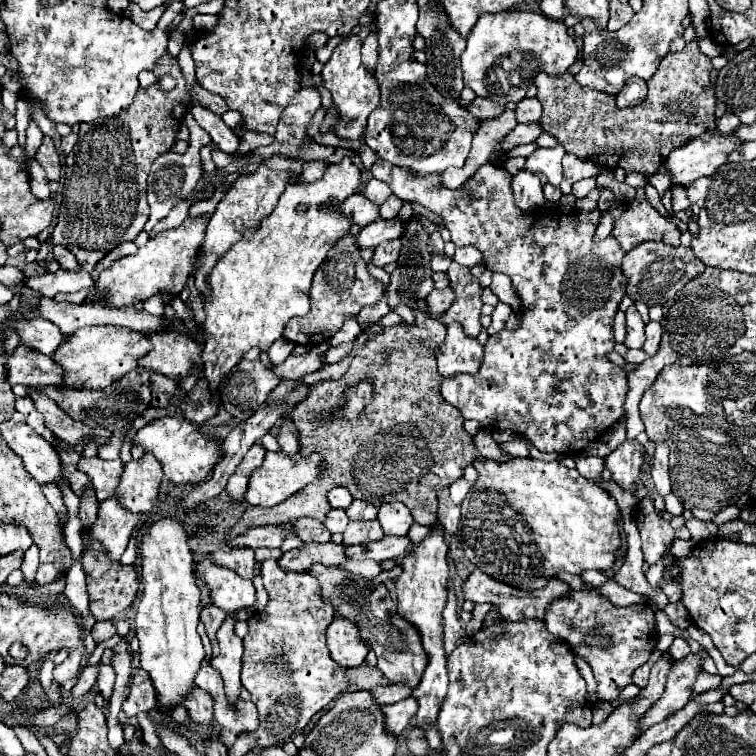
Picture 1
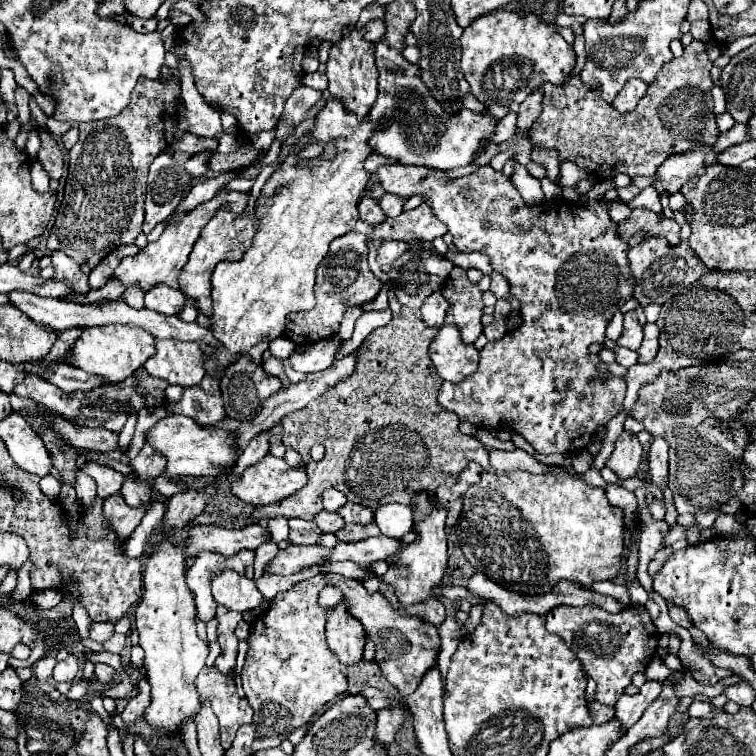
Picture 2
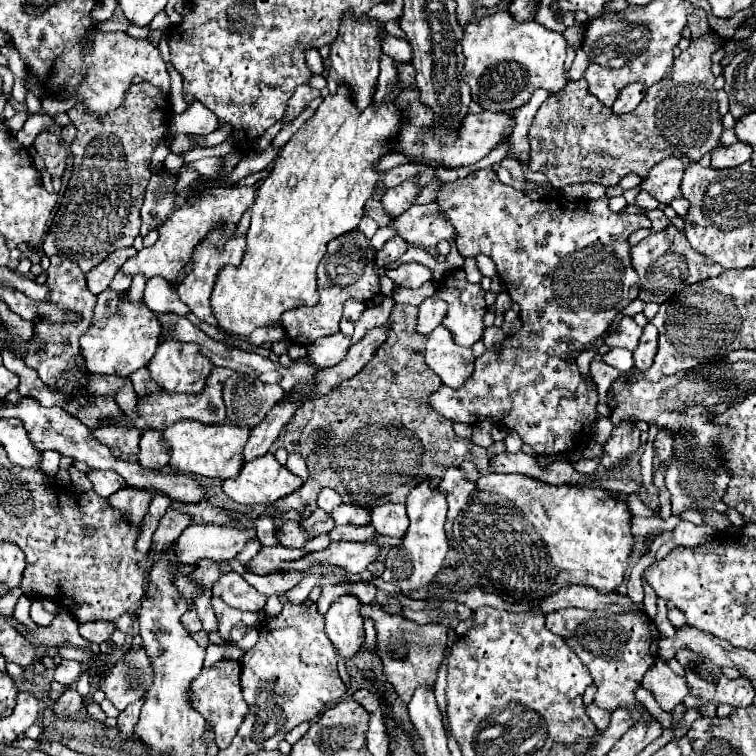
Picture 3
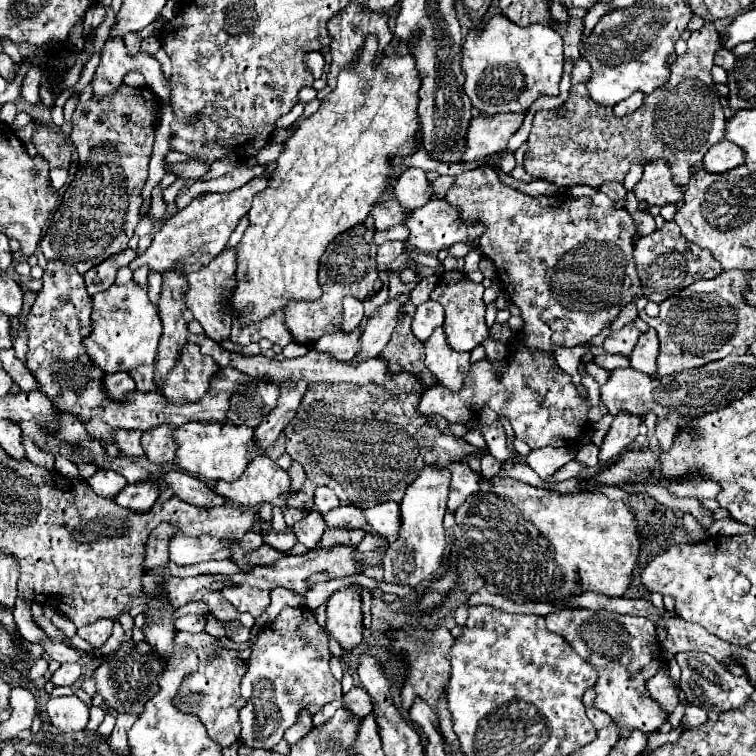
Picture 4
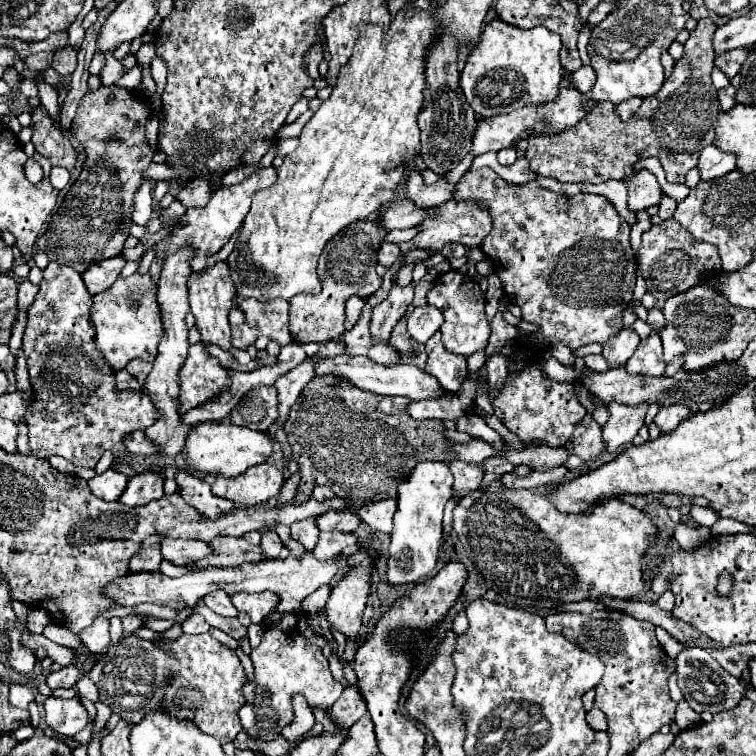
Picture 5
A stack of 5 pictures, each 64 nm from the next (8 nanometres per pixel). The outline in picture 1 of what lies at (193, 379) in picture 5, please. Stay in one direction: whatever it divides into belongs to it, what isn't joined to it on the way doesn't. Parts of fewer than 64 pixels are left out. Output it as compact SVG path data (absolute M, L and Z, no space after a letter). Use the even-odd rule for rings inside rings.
M154 332L146 334L154 344L154 350L140 360L142 368L164 374L166 378L186 378L190 370L200 364L202 346L178 332Z

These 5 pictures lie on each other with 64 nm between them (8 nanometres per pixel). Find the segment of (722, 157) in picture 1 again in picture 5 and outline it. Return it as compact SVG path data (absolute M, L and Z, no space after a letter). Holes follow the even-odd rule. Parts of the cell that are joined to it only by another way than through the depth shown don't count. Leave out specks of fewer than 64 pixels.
M640 170L638 174L624 176L622 180L628 188L628 210L640 212L648 206L658 206L662 198L662 188L656 176L648 170Z

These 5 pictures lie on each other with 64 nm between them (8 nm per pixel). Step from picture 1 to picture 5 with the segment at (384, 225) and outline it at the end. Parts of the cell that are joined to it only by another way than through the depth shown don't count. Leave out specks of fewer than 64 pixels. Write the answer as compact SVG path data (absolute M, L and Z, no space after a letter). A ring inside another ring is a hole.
M450 200L442 206L438 206L438 210L440 210L440 214L436 214L420 224L420 234L412 240L416 248L436 252L436 250L442 250L442 246L448 242L460 242L470 248L476 248L476 246L480 246L482 238L492 230L490 212L488 212L488 208L478 204L478 200L468 200L468 202Z

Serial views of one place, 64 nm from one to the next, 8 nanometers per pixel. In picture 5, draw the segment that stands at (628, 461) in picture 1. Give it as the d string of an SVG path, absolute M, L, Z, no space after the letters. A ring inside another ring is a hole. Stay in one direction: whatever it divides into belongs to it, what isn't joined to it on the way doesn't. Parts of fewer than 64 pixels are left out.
M602 404L608 410L608 422L602 428L602 438L606 442L606 452L616 452L620 446L630 444L638 430L644 426L646 404L628 406L628 404Z

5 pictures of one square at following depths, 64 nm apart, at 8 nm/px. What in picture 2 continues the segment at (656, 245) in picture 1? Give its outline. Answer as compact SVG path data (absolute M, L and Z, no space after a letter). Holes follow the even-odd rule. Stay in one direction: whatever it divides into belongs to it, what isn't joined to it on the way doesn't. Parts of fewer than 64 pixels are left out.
M646 236L646 240L630 248L630 270L636 278L634 298L642 306L648 306L652 302L664 304L682 288L694 284L700 276L706 276L710 272L710 268L696 256L696 252L692 252L686 240L680 240L678 246L670 246L668 240L660 240L654 236Z

